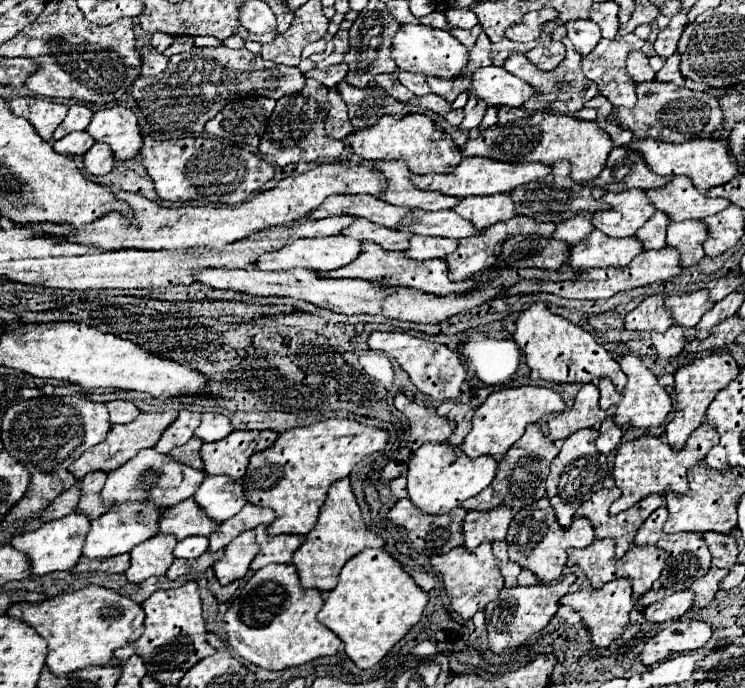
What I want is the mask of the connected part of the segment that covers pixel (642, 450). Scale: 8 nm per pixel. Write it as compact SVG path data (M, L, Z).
M701 424L691 438L687 440L687 444L675 452L663 438L659 436L641 436L633 442L623 442L615 454L615 482L617 488L621 488L621 498L615 500L611 504L611 514L619 514L627 508L631 508L633 504L637 504L639 500L643 500L649 494L665 494L667 490L673 490L677 494L687 494L689 486L687 486L687 470L691 466L695 466L697 462L701 462L705 458L705 454L719 442L719 434L713 426L709 424Z

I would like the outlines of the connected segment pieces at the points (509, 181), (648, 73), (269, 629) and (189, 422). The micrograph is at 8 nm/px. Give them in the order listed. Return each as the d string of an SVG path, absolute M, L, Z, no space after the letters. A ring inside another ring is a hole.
M463 158L461 164L451 172L451 174L411 174L413 186L419 190L431 190L431 192L441 192L447 196L455 198L465 198L465 196L493 196L493 194L505 194L521 184L533 182L549 174L549 166L539 164L539 162L525 162L525 164L511 164L511 162L497 162L489 158Z
M639 50L639 52L629 52L627 58L627 74L633 78L633 82L649 82L655 78L655 72L649 66L649 58Z
M269 564L255 572L231 602L223 620L227 642L241 658L265 670L285 670L321 656L333 656L341 640L317 620L321 606L321 592L303 588L293 564Z
M181 410L179 418L165 430L163 438L157 442L159 452L171 452L173 448L185 444L189 438L193 438L195 428L201 424L201 414L191 410Z

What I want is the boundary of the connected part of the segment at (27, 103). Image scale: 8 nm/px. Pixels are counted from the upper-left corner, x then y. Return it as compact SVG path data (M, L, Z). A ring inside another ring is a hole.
M41 96L15 98L15 100L11 100L9 110L15 116L27 118L45 142L53 142L53 130L65 120L65 114L67 114L65 104L57 104L57 102L53 102L49 98L41 98Z

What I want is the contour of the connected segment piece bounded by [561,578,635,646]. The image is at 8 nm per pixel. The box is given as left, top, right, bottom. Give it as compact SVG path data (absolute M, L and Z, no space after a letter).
M621 578L621 580L613 580L601 588L581 588L575 592L569 592L561 598L561 604L571 606L573 610L577 610L583 618L583 624L589 628L591 636L593 636L593 644L595 646L609 646L615 638L619 638L629 622L629 612L635 606L633 602L633 590L631 590L631 582L629 578Z

